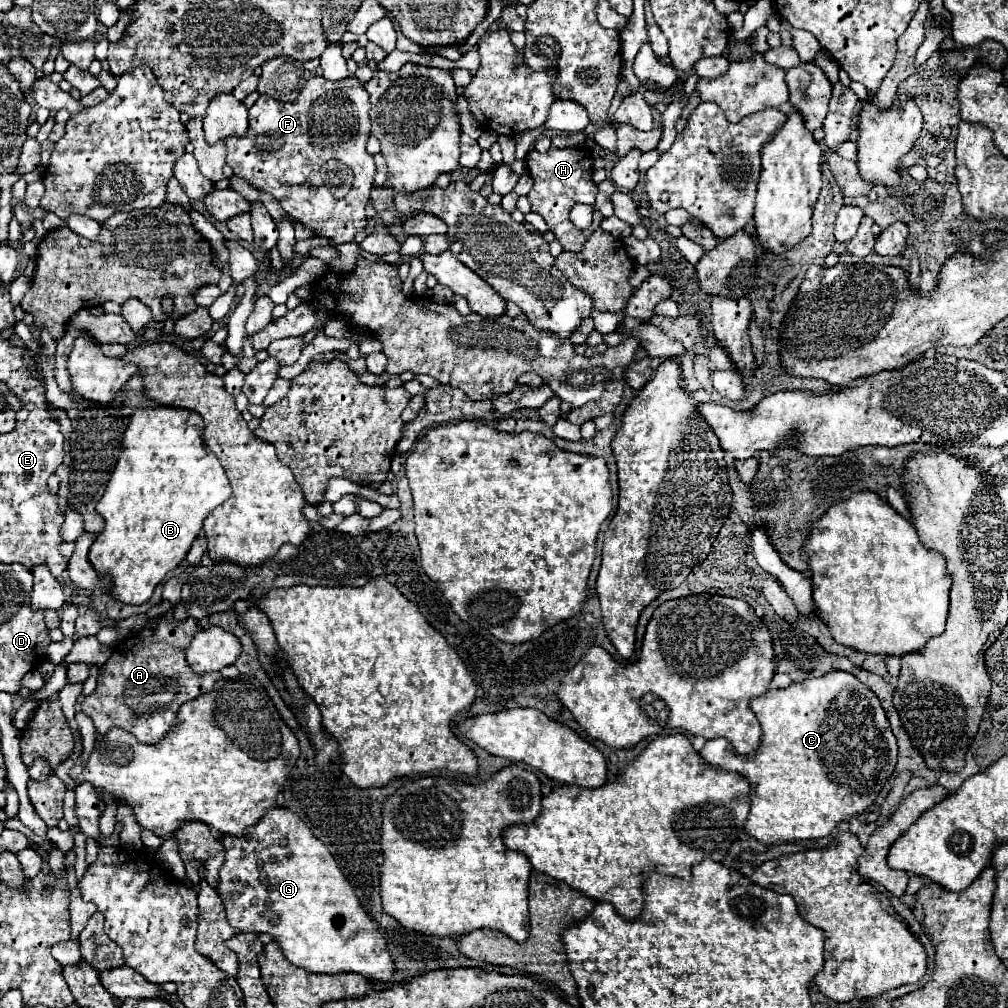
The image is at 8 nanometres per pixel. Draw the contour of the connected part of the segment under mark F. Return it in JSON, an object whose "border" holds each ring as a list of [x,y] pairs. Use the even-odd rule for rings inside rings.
{"border":[[[311,76],[303,88],[303,92],[297,96],[295,102],[279,102],[271,96],[259,96],[259,100],[249,108],[249,132],[245,136],[229,136],[225,140],[227,144],[227,164],[233,168],[235,176],[245,178],[251,186],[255,186],[261,192],[271,194],[279,200],[281,208],[303,226],[309,226],[317,236],[329,238],[333,244],[345,244],[355,238],[357,232],[365,230],[367,216],[365,206],[369,202],[369,192],[373,188],[373,174],[375,174],[375,162],[373,156],[365,150],[371,122],[369,122],[369,94],[365,92],[361,80],[357,76],[349,76],[345,80],[329,82],[323,76]],[[327,160],[339,160],[347,164],[353,174],[353,186],[349,194],[341,200],[337,200],[325,184],[319,180],[319,168]],[[309,186],[317,186],[317,192],[311,194]]]}

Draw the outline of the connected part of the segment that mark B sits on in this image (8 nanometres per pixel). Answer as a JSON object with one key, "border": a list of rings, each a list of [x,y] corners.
{"border":[[[153,406],[153,408],[137,408],[131,416],[129,428],[124,432],[123,447],[119,457],[119,462],[113,470],[113,476],[105,488],[105,494],[101,496],[101,500],[97,502],[97,512],[103,516],[105,520],[105,530],[95,538],[91,550],[89,550],[89,560],[93,564],[93,568],[99,574],[109,574],[113,580],[113,588],[111,594],[113,598],[125,602],[125,604],[143,604],[153,596],[155,586],[171,572],[179,566],[179,562],[187,556],[193,540],[199,536],[201,528],[203,528],[203,520],[207,518],[209,512],[213,512],[217,506],[221,506],[225,500],[231,498],[231,484],[229,478],[223,470],[223,466],[219,464],[217,456],[213,456],[213,452],[209,452],[205,440],[203,440],[203,420],[199,414],[195,414],[193,410],[185,410],[185,408],[173,408],[173,406]]]}

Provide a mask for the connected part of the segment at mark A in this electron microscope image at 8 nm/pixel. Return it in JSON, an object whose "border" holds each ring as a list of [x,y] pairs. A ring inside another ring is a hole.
{"border":[[[167,612],[153,630],[143,628],[139,632],[137,644],[141,648],[133,648],[133,638],[129,638],[123,646],[113,650],[111,658],[103,666],[95,692],[81,702],[83,712],[93,720],[101,736],[107,734],[109,728],[117,726],[131,732],[143,744],[157,744],[175,724],[175,716],[185,702],[213,690],[215,682],[223,678],[221,672],[195,674],[185,660],[185,648],[199,630],[197,620],[187,618],[177,622]]]}

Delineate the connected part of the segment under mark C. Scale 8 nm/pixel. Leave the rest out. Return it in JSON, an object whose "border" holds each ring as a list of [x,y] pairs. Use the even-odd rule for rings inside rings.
{"border":[[[833,670],[821,678],[811,678],[789,688],[769,690],[751,700],[751,710],[761,722],[763,742],[753,756],[741,756],[725,738],[707,740],[699,752],[709,764],[743,774],[751,782],[751,810],[745,830],[763,844],[793,840],[819,840],[845,818],[863,814],[873,806],[877,794],[891,778],[897,764],[897,738],[881,708],[879,698],[853,674]],[[837,768],[841,774],[835,774]]]}

